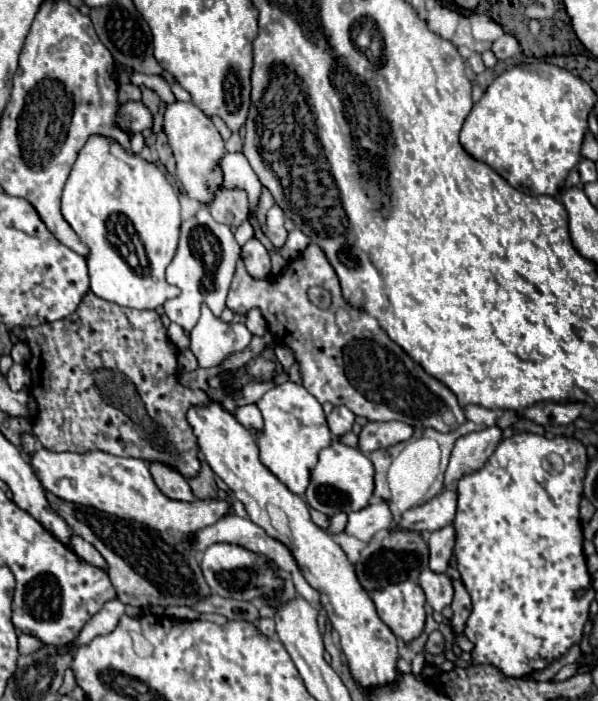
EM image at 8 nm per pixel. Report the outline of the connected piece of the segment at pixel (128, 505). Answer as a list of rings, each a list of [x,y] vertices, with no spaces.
[[[40,448],[32,454],[30,466],[38,476],[38,480],[42,482],[44,490],[52,492],[54,496],[66,502],[98,508],[118,518],[142,522],[154,530],[172,530],[178,534],[196,532],[214,524],[230,508],[220,498],[194,500],[192,504],[164,498],[164,494],[160,494],[160,490],[156,490],[156,484],[152,482],[148,464],[136,458],[116,458],[112,454],[100,454],[100,452],[88,452],[88,454],[50,452]]]

